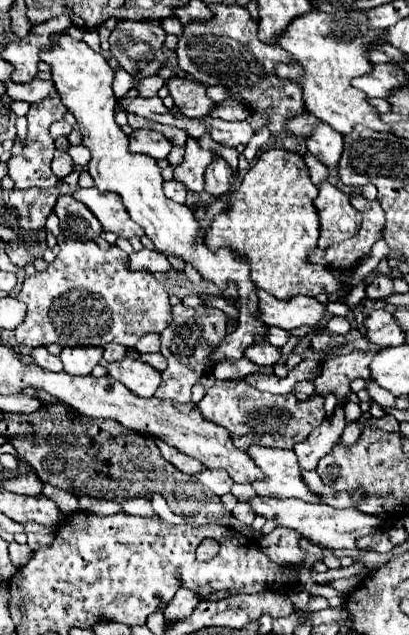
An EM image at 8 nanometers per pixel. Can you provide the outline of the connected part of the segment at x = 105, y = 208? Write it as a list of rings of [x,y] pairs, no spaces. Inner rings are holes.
[[[90,187],[90,189],[78,189],[74,193],[74,199],[92,209],[94,217],[98,217],[104,231],[112,231],[118,237],[126,239],[130,239],[132,235],[144,235],[140,225],[136,225],[128,217],[128,211],[124,209],[124,203],[120,201],[118,193],[102,193],[96,187]]]

